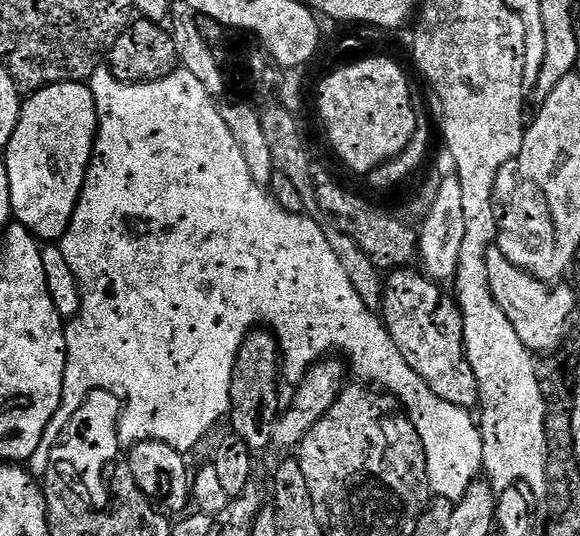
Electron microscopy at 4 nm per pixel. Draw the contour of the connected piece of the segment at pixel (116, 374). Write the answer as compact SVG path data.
M101 65L90 77L89 86L97 101L97 117L99 132L95 134L95 148L91 154L91 164L85 177L85 185L81 197L77 201L77 209L71 218L69 229L61 240L65 253L65 261L69 261L69 269L79 282L81 305L79 313L66 324L67 332L67 368L63 374L63 396L61 405L49 421L49 429L45 429L45 437L41 441L39 451L33 453L29 460L29 470L32 476L43 477L51 467L51 450L55 442L63 435L63 430L71 427L71 418L81 409L88 395L110 393L120 396L125 404L125 414L121 419L121 435L128 439L128 444L134 445L141 441L165 441L165 445L173 445L173 449L184 453L191 450L218 425L224 422L231 409L231 378L233 377L233 361L237 357L237 349L241 349L241 341L247 332L254 331L260 325L270 330L279 342L281 352L281 371L291 385L297 385L305 377L305 373L317 360L330 356L332 353L342 353L349 360L349 367L355 370L356 380L378 385L386 394L394 395L403 404L403 410L411 416L413 425L421 437L421 445L425 445L427 458L427 486L432 496L440 495L446 499L457 501L473 485L483 471L483 432L470 410L466 407L449 405L449 401L441 401L417 373L401 357L401 349L393 345L393 337L389 337L387 326L376 312L370 311L357 297L357 289L345 277L345 269L341 269L341 261L337 261L337 253L333 253L329 241L325 241L325 233L318 223L306 213L296 213L281 209L279 202L269 194L268 188L262 183L253 181L253 173L249 173L249 165L245 163L245 153L241 153L241 145L229 133L229 125L221 121L221 113L216 100L207 92L205 85L193 77L193 73L182 69L175 71L169 77L152 83L122 83L111 72L110 66Z

